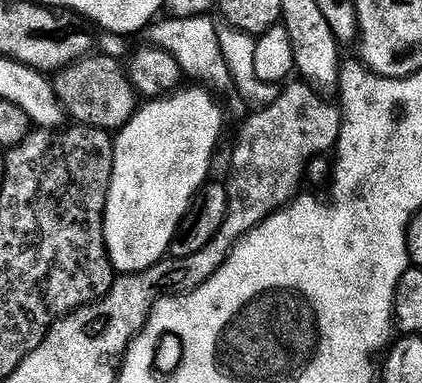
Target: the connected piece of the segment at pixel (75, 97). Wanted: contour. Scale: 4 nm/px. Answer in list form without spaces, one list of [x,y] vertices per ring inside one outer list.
[[[90,53],[86,56],[81,56],[75,62],[62,67],[60,71],[56,72],[51,82],[62,110],[68,116],[70,113],[74,118],[72,120],[80,126],[103,128],[110,133],[118,131],[126,126],[137,108],[137,97],[132,88],[132,83],[127,78],[126,72],[122,69],[122,66],[120,69],[118,63],[107,55]]]

